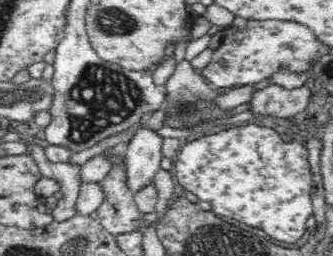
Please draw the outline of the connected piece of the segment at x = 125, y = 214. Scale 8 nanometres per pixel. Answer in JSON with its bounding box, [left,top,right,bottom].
[96,145,144,235]

